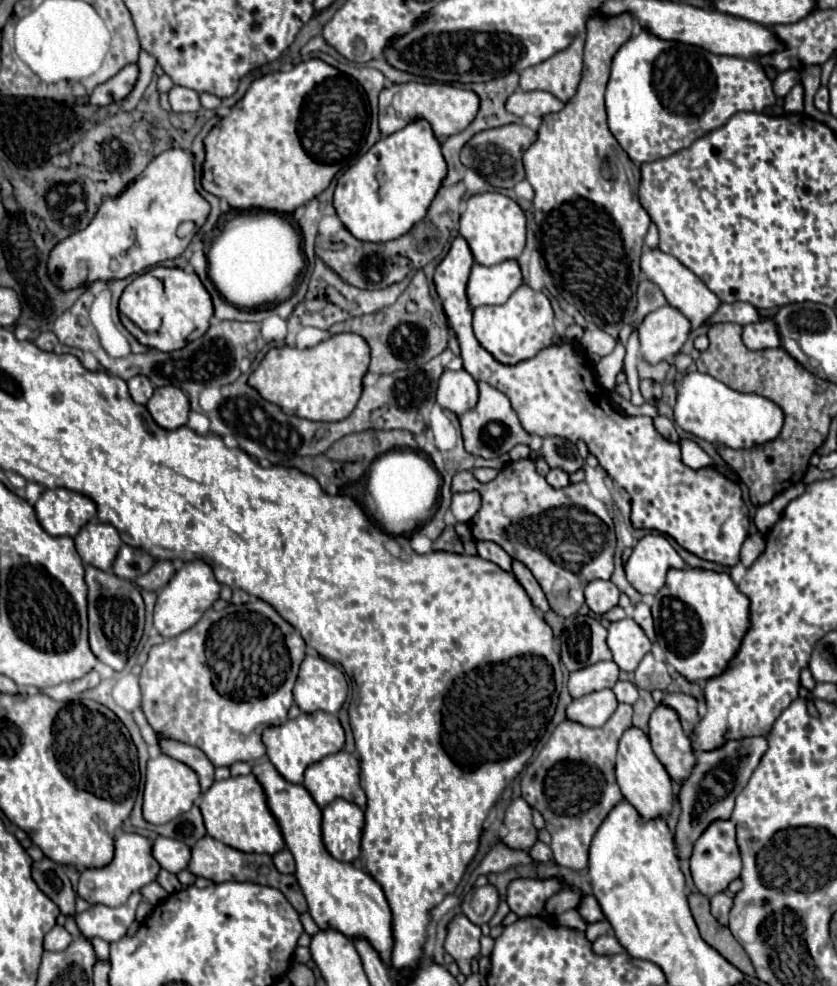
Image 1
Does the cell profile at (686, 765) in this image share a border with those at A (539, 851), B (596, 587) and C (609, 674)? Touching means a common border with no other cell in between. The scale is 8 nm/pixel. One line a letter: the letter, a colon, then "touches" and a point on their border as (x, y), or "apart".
A: apart
B: apart
C: apart

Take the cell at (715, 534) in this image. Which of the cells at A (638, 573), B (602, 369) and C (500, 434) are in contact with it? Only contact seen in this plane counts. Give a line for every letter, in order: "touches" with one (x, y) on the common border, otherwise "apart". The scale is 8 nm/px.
A: touches (658, 532)
B: touches (597, 383)
C: touches (511, 406)

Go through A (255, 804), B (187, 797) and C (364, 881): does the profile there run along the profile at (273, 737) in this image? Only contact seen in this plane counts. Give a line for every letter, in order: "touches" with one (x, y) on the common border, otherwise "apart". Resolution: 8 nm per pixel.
A: apart
B: apart
C: touches (281, 774)

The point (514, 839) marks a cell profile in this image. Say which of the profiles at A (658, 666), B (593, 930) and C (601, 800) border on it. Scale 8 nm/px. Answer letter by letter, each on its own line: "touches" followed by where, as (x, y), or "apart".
A: apart
B: apart
C: touches (525, 801)

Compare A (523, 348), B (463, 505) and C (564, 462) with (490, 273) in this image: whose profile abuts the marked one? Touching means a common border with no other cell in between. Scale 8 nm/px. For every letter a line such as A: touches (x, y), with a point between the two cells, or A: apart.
A: touches (499, 304)
B: apart
C: apart

